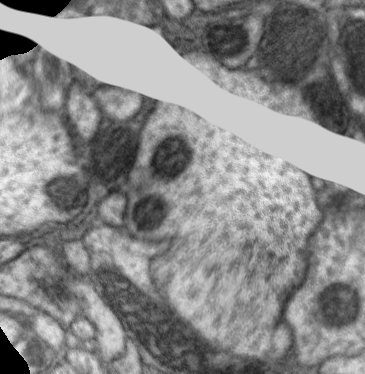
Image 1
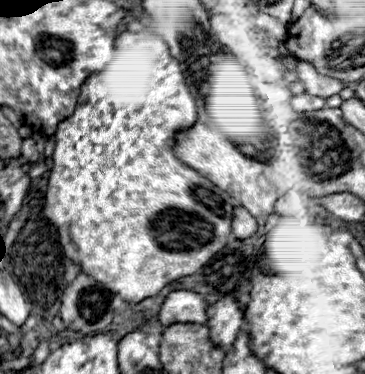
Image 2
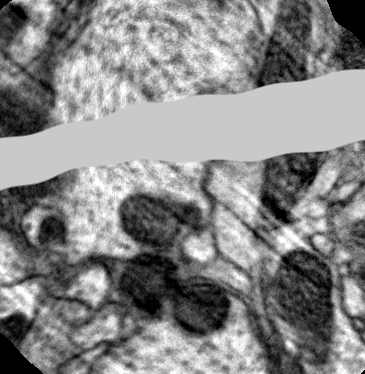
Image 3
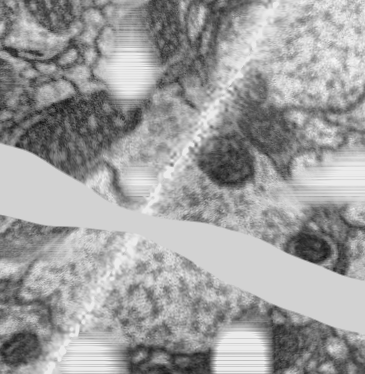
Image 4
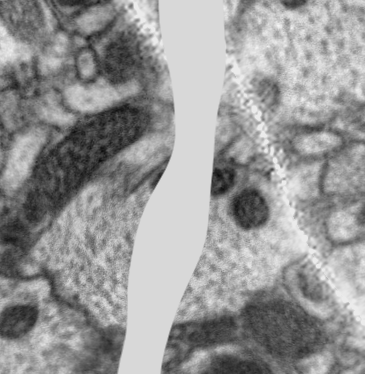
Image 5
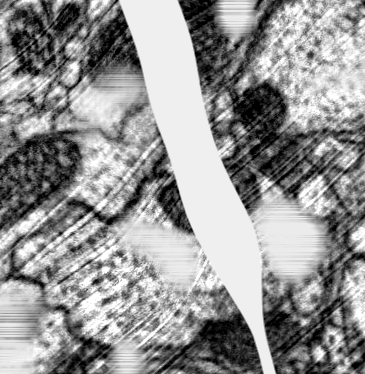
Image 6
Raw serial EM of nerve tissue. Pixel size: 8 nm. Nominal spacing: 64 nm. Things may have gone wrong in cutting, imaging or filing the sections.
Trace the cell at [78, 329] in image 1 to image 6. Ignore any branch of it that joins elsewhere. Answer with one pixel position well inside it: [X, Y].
[72, 72]

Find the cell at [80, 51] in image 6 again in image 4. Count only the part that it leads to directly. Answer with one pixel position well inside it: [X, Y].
[94, 21]

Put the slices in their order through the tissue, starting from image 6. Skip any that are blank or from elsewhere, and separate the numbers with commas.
6, 3, 4, 2, 5, 1

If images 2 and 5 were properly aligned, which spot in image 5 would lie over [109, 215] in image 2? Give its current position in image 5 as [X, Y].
[239, 259]

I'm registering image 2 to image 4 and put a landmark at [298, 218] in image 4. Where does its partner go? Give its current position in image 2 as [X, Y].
[120, 291]

